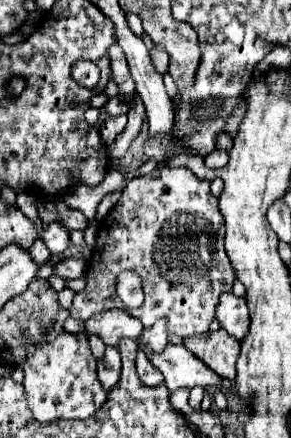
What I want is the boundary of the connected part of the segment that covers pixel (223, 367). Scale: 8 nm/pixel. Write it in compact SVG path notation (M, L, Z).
M224 329L204 335L190 335L184 339L184 347L204 361L222 379L234 381L234 365L240 355L240 341L230 337Z

